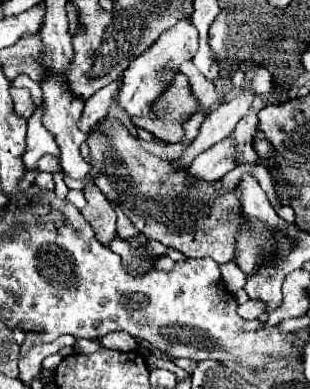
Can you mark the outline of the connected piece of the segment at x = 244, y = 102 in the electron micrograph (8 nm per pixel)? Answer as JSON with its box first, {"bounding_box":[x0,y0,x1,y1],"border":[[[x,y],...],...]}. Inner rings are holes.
{"bounding_box":[172,88,254,168],"border":[[[244,88],[234,100],[224,102],[222,106],[212,110],[200,124],[198,136],[184,148],[180,158],[174,160],[172,164],[176,168],[188,168],[198,154],[202,154],[210,146],[214,146],[216,142],[228,138],[228,134],[234,130],[236,122],[250,110],[252,100],[254,100],[254,92],[250,88]]]}

